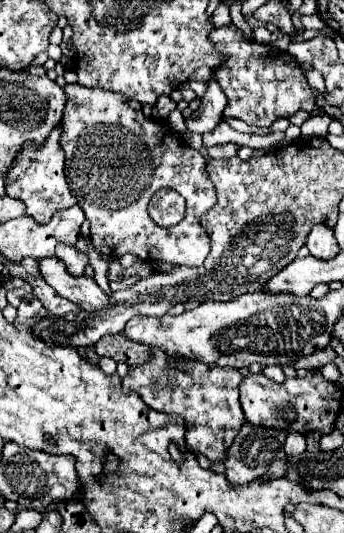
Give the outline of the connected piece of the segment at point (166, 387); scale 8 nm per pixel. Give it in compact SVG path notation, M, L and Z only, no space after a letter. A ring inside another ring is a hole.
M149 348L149 352L151 358L145 364L129 366L129 374L123 378L123 390L137 392L143 402L157 412L183 416L187 424L185 442L193 454L205 454L209 460L223 458L227 446L231 446L245 424L239 404L239 384L243 382L243 374L235 368L219 368L189 358L171 362L161 348Z

